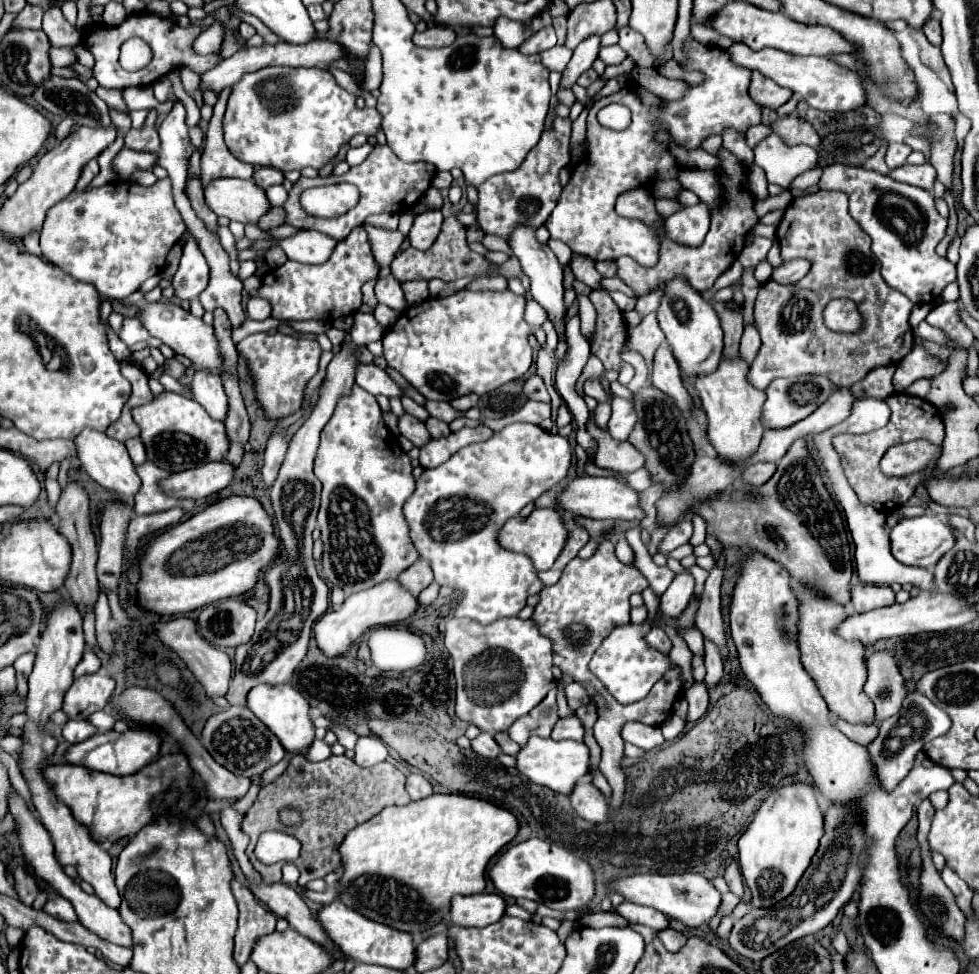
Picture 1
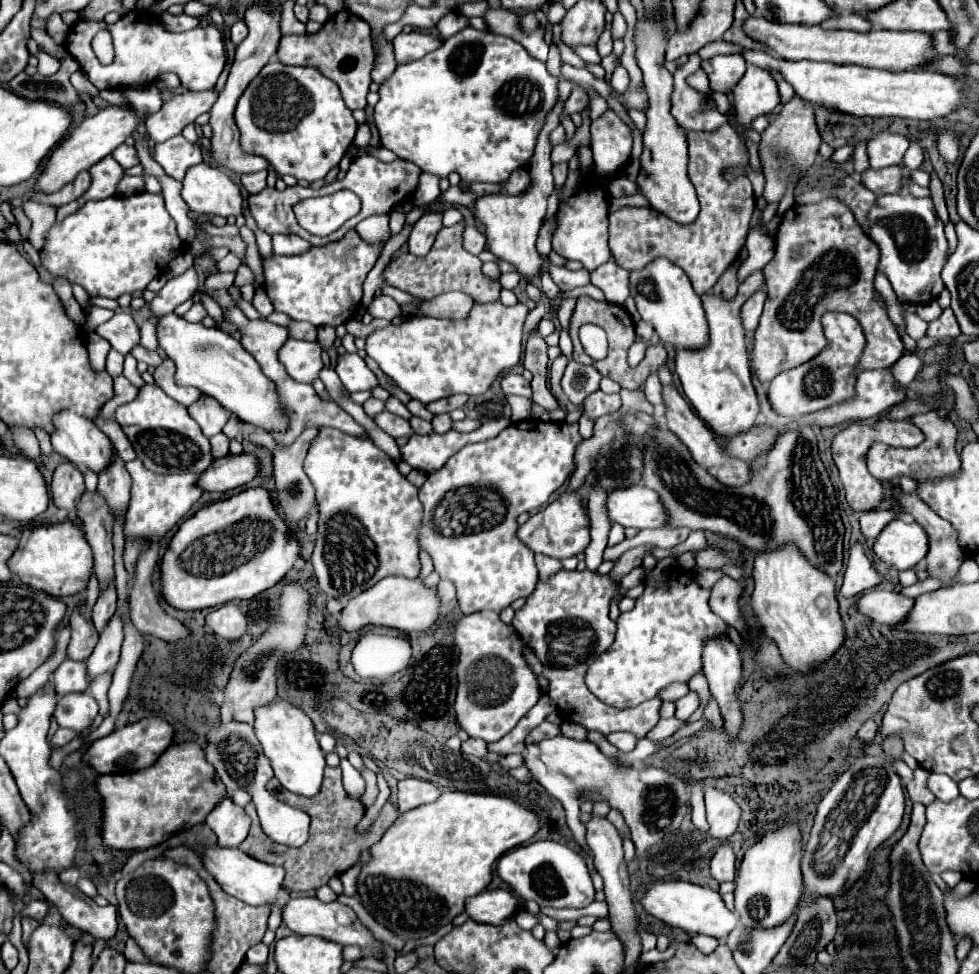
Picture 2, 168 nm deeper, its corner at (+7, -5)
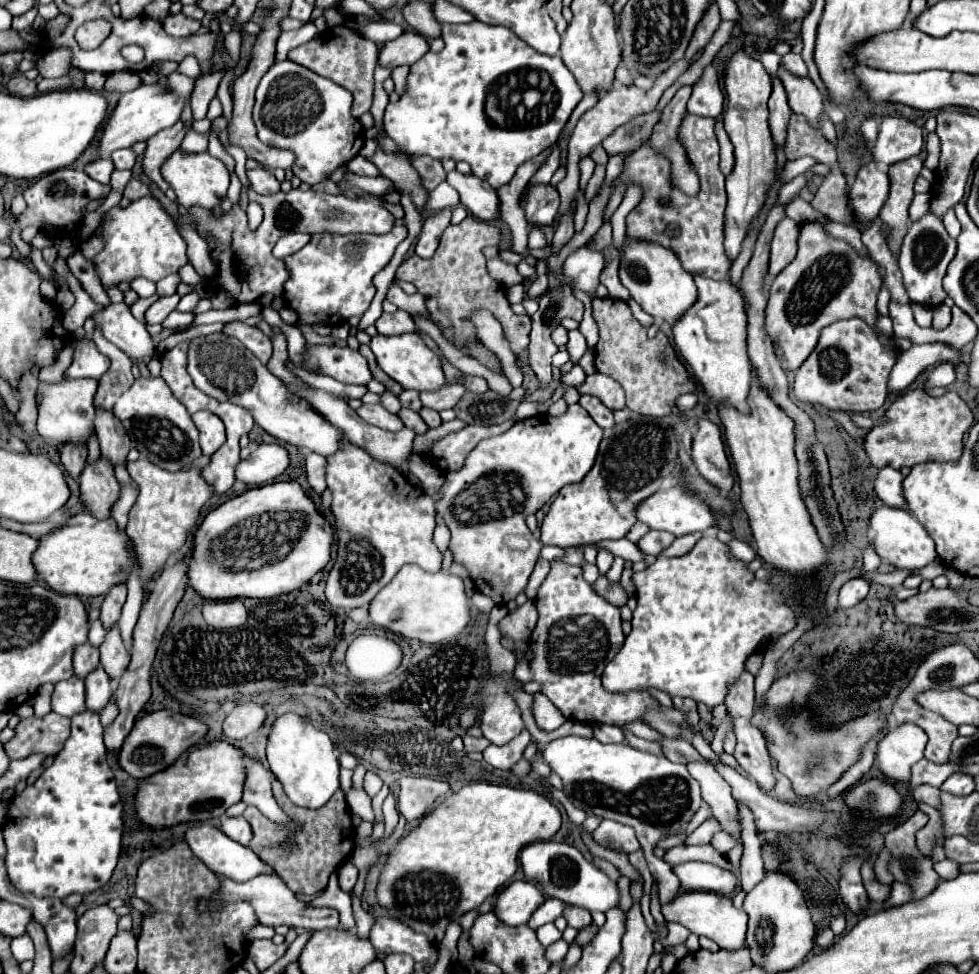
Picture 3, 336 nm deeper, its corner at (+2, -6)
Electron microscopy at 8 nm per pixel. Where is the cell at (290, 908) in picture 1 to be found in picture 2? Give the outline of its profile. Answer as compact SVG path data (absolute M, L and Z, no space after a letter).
M208 849L202 855L204 867L210 869L212 877L218 881L218 885L232 897L238 897L240 901L246 901L250 905L272 905L282 889L282 881L284 881L284 869L276 867L276 865L268 865L262 861L256 861L252 857L248 857L246 853L242 853L240 849Z

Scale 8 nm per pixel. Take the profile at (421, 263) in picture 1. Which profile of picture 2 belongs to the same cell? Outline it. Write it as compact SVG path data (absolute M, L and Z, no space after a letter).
M460 221L454 227L444 227L430 253L426 257L414 257L412 253L400 253L396 255L384 269L382 277L386 281L386 285L394 285L422 301L432 299L436 295L448 293L448 291L462 291L470 297L474 297L476 303L488 303L488 301L496 301L500 297L500 281L498 279L490 279L482 273L482 261L478 257L474 257L472 253L464 251L462 247L462 229L464 223Z

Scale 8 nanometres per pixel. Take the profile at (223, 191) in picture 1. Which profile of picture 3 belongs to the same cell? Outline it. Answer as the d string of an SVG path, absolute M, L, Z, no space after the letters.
M179 148L163 164L163 178L175 190L177 202L185 208L189 208L189 206L203 206L203 208L209 208L209 210L217 208L221 204L221 198L227 194L227 188L229 188L227 166L219 158L213 158L209 152L187 154Z

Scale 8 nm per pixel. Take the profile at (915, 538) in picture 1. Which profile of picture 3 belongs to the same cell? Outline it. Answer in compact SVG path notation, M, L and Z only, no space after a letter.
M879 506L871 514L869 528L873 532L873 548L875 548L877 556L887 560L897 570L923 568L923 566L937 560L933 538L927 534L923 524L919 524L917 518L909 510L891 508L891 506Z

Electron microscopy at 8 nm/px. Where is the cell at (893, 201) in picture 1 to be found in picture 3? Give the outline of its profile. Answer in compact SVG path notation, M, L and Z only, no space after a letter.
M931 212L923 220L913 222L909 226L909 230L907 230L905 238L903 238L903 244L901 244L899 268L901 268L905 288L907 288L907 294L909 294L911 302L925 304L929 308L937 308L939 304L943 304L947 294L945 294L945 290L941 286L941 280L943 280L945 270L947 270L949 262L953 260L955 252L957 252L955 240L947 234L943 222L937 216L933 216Z

